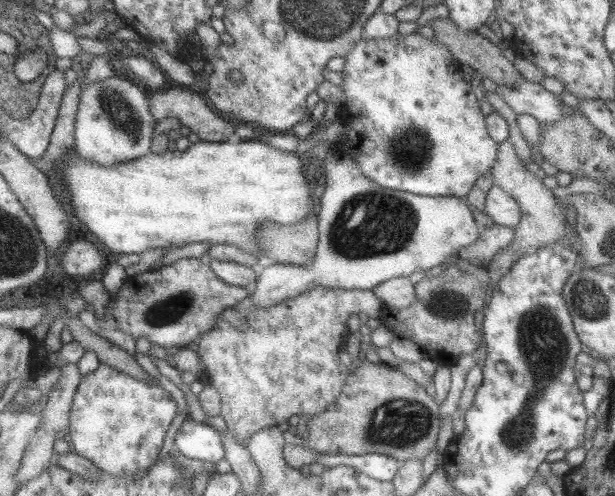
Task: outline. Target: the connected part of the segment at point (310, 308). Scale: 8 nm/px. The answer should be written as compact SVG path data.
M314 286L311 290L300 293L300 295L296 295L293 298L284 300L268 308L258 308L258 306L254 306L254 300L252 300L252 297L248 297L238 305L224 310L224 313L218 317L218 322L216 322L214 328L202 334L195 347L205 364L205 371L208 373L208 385L214 387L214 389L220 393L223 406L217 412L224 418L228 430L232 432L232 436L238 439L241 438L243 442L247 444L258 431L262 431L268 427L277 427L294 415L312 417L323 414L328 406L336 402L343 382L347 377L346 372L348 370L348 368L344 367L339 361L339 348L346 342L347 336L350 334L346 327L346 319L348 319L348 315L360 312L365 313L370 318L378 317L378 313L380 313L380 301L372 290L343 290L322 286Z

